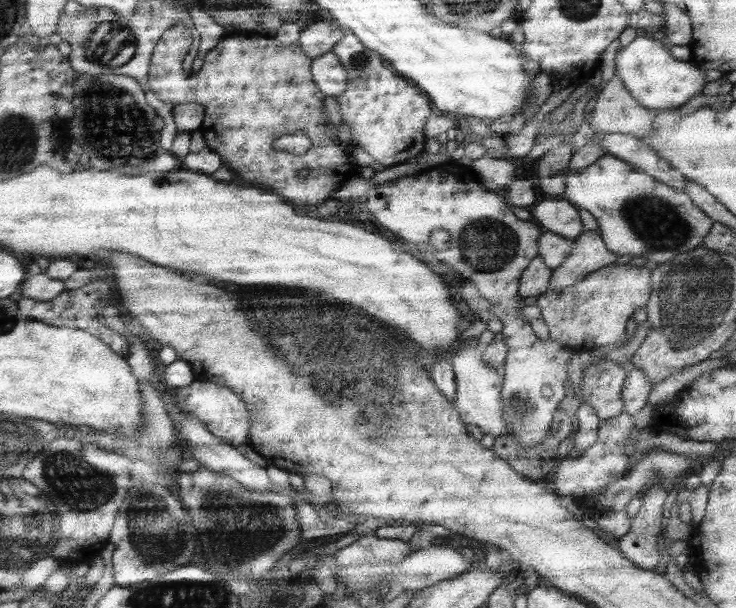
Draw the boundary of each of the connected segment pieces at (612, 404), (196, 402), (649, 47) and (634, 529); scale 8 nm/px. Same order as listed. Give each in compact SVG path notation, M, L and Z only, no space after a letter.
M593 362L581 378L581 404L591 406L597 418L609 420L623 412L621 388L627 370L617 362Z
M193 382L191 386L191 394L185 398L185 412L191 414L193 418L199 418L201 422L205 422L209 426L209 430L223 438L227 444L233 444L235 448L239 446L249 446L251 442L251 410L247 408L247 404L241 400L239 394L235 394L233 390L219 386L215 382Z
M637 36L627 46L623 46L615 56L615 78L641 108L651 112L679 110L679 106L697 96L697 92L701 92L707 84L703 72L693 62L681 62L673 58L667 48L663 48L661 36Z
M653 484L653 486L645 488L645 492L641 494L641 508L627 524L629 530L615 542L615 548L623 554L623 558L641 570L647 570L647 572L661 572L663 570L667 556L661 556L661 552L657 550L657 536L663 530L663 520L667 518L665 506L669 504L669 500L671 500L671 492L667 492L667 486L663 486L663 484Z

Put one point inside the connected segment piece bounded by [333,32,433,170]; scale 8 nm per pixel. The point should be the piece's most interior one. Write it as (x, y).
(387, 115)

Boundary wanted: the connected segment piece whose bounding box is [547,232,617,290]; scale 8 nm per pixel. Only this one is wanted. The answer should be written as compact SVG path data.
M583 232L573 240L571 254L559 268L553 268L547 290L563 290L565 286L575 286L585 276L603 266L611 266L617 260L617 254L611 254L601 240L599 232Z

